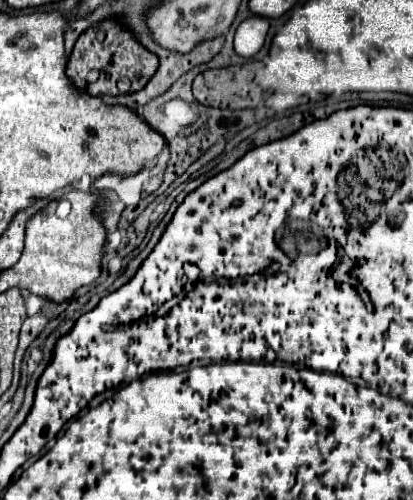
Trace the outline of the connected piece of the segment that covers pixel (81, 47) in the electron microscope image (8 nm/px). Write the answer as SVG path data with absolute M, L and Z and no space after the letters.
M105 21L97 27L87 29L75 43L75 49L69 57L65 75L69 77L71 85L79 91L85 91L93 97L103 97L103 95L119 95L117 81L127 77L131 81L129 93L135 93L147 85L147 79L157 71L159 61L155 55L151 55L141 43L127 33L121 25L115 21Z

